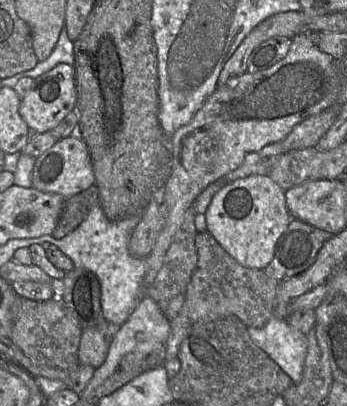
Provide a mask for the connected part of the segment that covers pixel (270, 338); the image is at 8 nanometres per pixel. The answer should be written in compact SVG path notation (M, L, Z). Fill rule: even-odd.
M272 316L261 328L248 328L253 343L262 349L292 380L298 384L302 379L303 367L307 355L308 339L303 333L293 329L285 320Z

